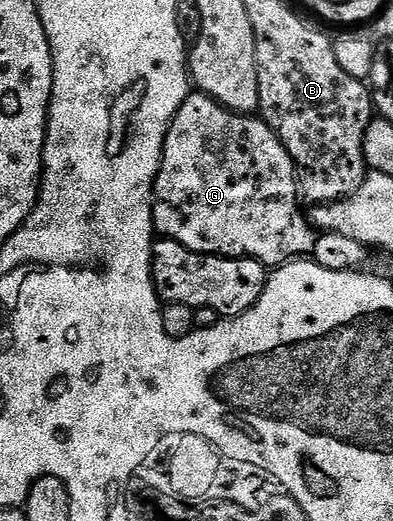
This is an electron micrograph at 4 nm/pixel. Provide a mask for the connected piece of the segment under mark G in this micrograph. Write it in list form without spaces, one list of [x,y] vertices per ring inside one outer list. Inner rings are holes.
[[[191,93],[180,105],[176,117],[170,123],[170,128],[162,150],[162,164],[154,179],[154,230],[163,239],[171,239],[184,245],[190,251],[199,251],[202,255],[228,255],[231,259],[255,259],[265,263],[267,268],[274,269],[279,265],[306,257],[314,250],[316,242],[315,229],[311,220],[302,216],[303,204],[300,202],[296,168],[288,149],[276,137],[276,133],[268,126],[265,119],[257,114],[238,115],[226,107],[221,107],[215,99],[201,93]]]

